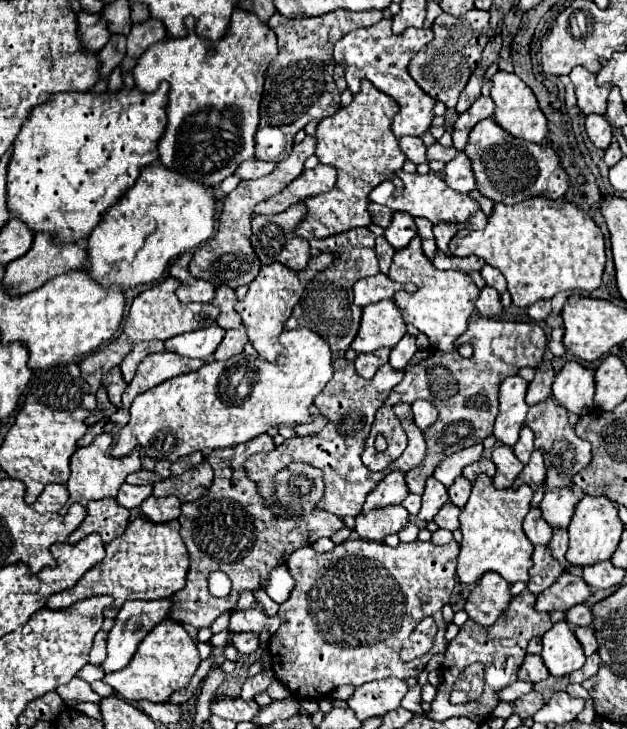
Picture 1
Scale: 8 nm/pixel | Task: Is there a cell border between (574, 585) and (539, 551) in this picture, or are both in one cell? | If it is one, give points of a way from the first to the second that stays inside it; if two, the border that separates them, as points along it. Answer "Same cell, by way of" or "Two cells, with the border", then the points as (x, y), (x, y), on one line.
Two cells, with the border (537, 595), (544, 593), (544, 590), (550, 588), (550, 586), (552, 586), (552, 584), (554, 584), (554, 582), (556, 582), (556, 580), (565, 571)

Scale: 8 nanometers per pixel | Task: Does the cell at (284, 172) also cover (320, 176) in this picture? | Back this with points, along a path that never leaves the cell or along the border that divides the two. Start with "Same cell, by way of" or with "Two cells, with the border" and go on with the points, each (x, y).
Two cells, with the border (255, 213), (254, 208), (258, 204), (265, 202), (273, 195), (279, 194), (289, 183), (295, 182), (296, 178), (299, 178), (300, 174), (305, 170)

